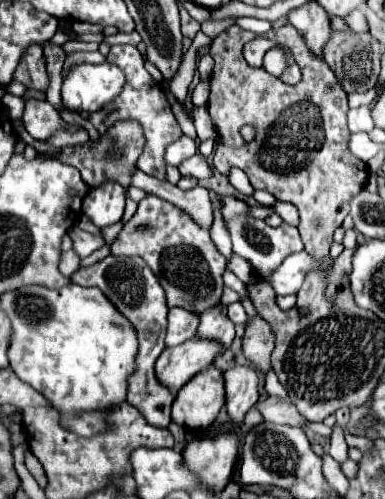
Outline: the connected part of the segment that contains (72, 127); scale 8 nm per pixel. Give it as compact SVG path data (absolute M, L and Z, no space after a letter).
M28 100L22 122L24 122L24 128L28 130L28 134L38 142L50 140L60 130L66 130L70 134L76 134L78 130L82 130L82 126L78 126L78 124L64 122L62 116L54 110L54 106L46 100L44 102Z

